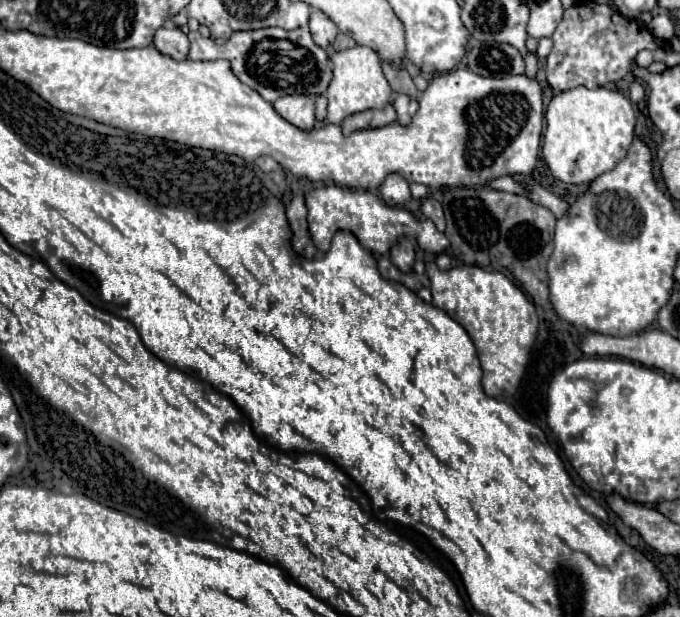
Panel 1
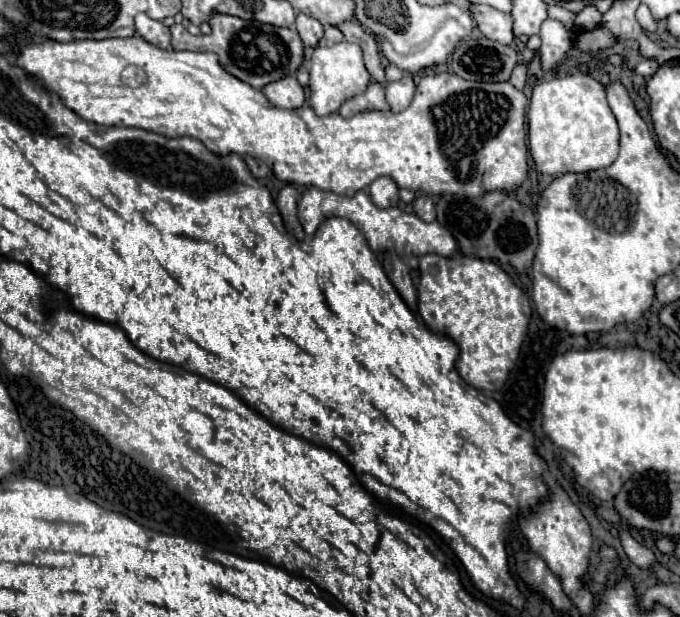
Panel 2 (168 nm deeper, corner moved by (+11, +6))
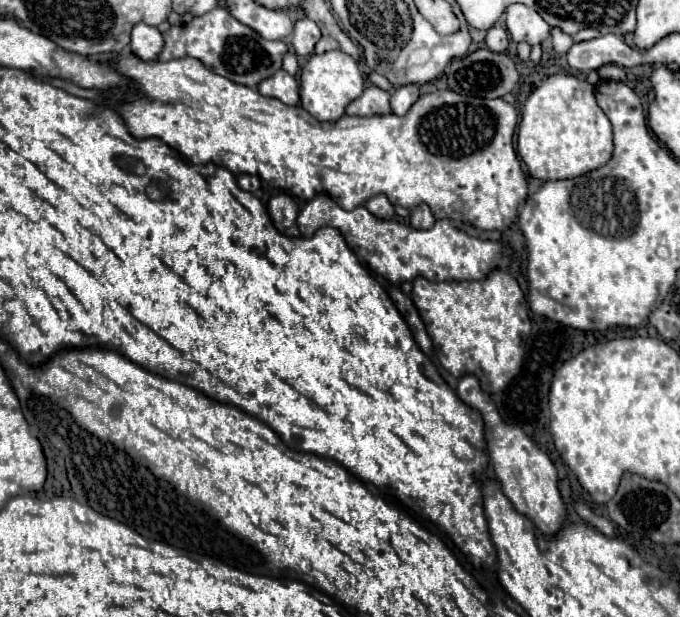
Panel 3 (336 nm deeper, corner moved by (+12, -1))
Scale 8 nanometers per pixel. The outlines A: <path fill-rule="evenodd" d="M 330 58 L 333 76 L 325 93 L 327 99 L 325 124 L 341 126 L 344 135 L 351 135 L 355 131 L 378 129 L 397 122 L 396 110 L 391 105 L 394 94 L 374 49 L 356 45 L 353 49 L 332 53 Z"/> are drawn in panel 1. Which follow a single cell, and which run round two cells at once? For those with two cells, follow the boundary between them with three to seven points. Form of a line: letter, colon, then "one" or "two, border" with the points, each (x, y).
A: two, border (390, 104), (386, 104), (381, 108), (368, 108), (349, 114), (341, 121), (341, 125)

